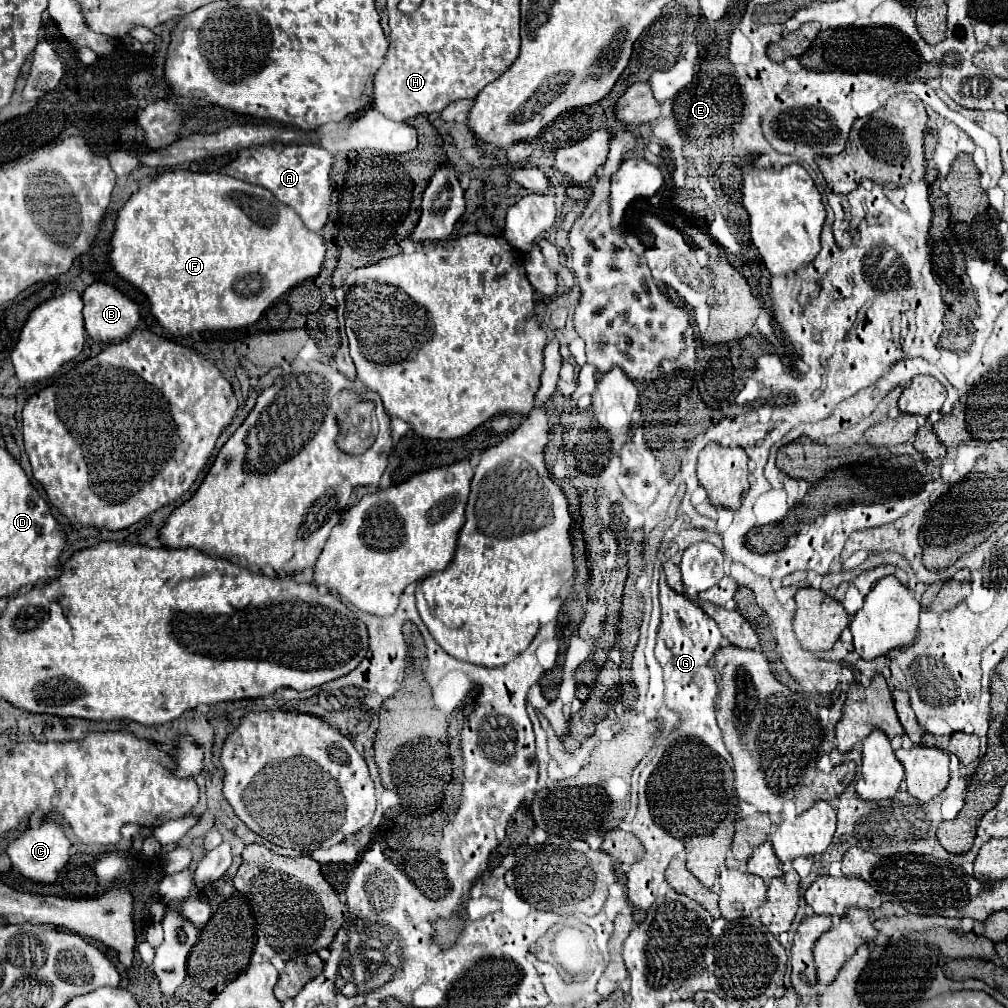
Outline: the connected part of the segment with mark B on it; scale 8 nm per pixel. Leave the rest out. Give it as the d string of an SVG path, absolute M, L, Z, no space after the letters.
M95 282L95 284L87 286L83 292L83 304L85 304L85 308L83 308L85 330L93 340L97 340L101 344L125 340L139 322L139 306L109 284Z

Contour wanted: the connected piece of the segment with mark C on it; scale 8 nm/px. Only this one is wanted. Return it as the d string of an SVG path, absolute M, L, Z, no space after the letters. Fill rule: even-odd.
M43 822L39 828L23 832L13 844L9 844L7 854L11 858L13 870L17 870L21 876L25 876L33 882L53 882L69 860L69 846L71 844L69 844L67 836L63 834L61 826L57 826L53 822Z

